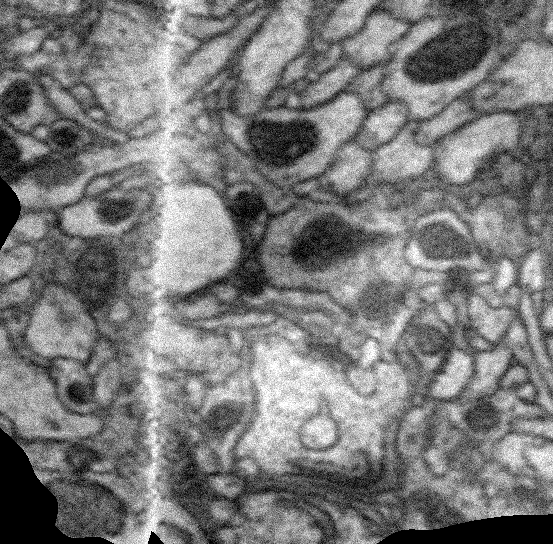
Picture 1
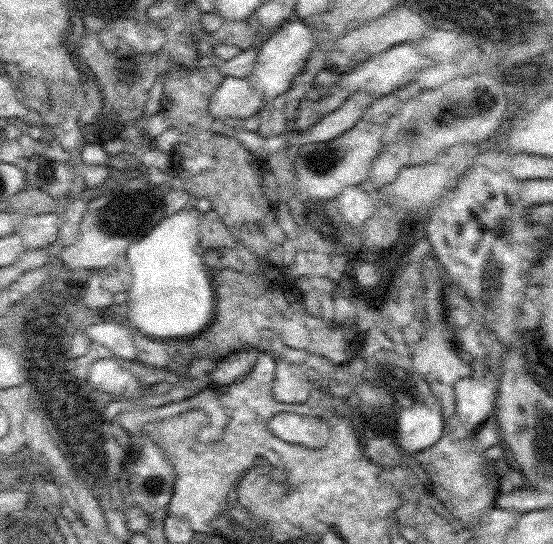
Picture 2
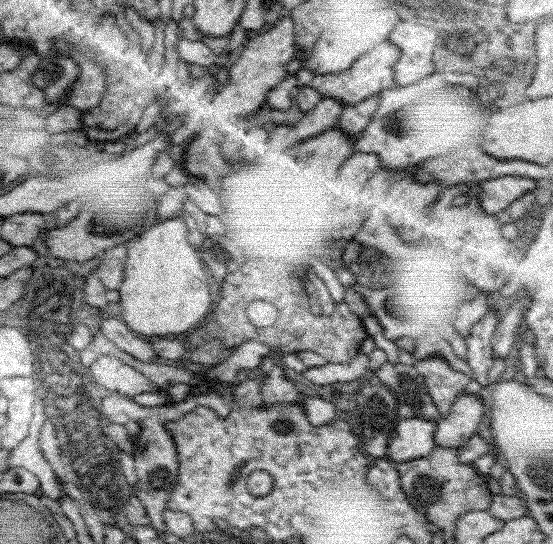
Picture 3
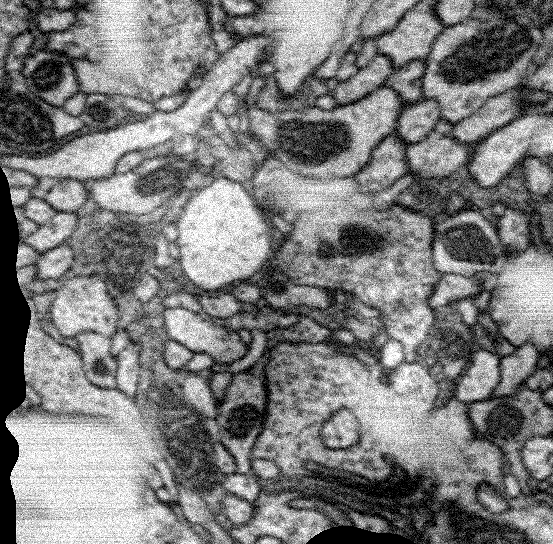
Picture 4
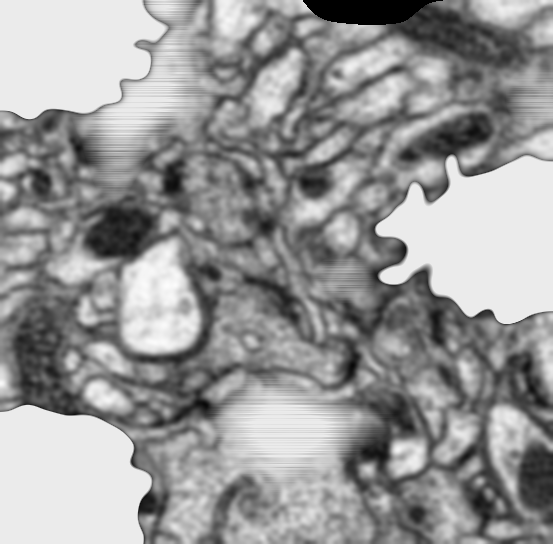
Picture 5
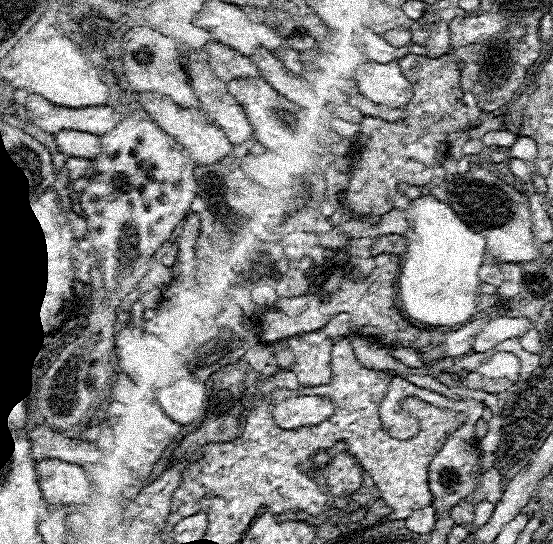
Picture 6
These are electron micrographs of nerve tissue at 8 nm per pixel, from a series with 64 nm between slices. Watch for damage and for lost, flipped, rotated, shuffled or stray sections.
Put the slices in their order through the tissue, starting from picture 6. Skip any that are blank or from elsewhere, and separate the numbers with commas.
6, 2, 5, 3, 4, 1

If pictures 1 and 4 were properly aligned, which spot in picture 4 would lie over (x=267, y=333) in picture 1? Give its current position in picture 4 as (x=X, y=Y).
(x=292, y=333)

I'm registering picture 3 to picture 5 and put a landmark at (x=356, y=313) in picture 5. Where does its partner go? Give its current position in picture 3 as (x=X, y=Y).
(x=364, y=290)

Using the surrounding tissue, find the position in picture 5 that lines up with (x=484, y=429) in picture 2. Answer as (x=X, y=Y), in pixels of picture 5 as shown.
(x=473, y=455)

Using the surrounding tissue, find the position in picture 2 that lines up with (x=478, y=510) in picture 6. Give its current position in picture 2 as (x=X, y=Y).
(x=120, y=518)

